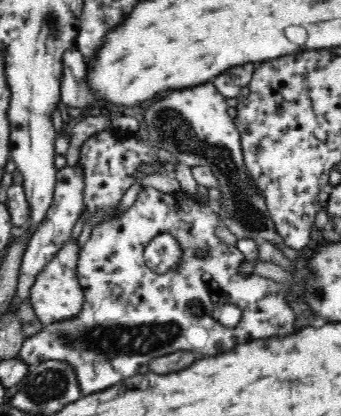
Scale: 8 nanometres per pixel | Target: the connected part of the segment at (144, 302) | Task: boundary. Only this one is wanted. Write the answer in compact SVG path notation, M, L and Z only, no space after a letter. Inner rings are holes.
M150 186L142 187L135 203L127 211L120 213L115 220L92 228L90 239L78 253L76 277L84 290L80 313L72 319L42 325L39 332L22 341L16 358L28 367L50 360L62 361L76 371L82 395L92 395L136 375L142 365L174 351L188 350L194 354L216 355L230 351L238 343L294 333L296 317L284 300L285 284L278 284L257 274L240 276L238 267L245 261L244 255L236 247L219 243L215 235L217 224L218 214L214 207L202 206L184 194L166 194ZM162 234L172 235L180 242L183 264L179 270L160 275L146 266L143 251L154 237ZM196 297L203 303L204 313L199 318L192 318L186 311L186 303ZM224 303L233 303L242 310L241 322L232 329L222 326L214 315Z

